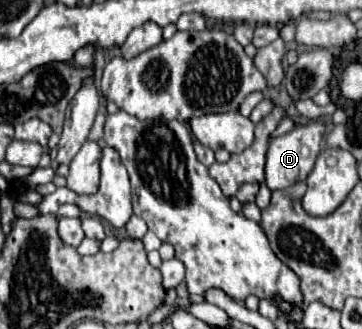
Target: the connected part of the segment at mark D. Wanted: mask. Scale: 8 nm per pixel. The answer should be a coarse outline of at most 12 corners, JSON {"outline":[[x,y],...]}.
{"outline":[[297,126],[271,138],[269,190],[305,182],[321,152],[325,126]]}

